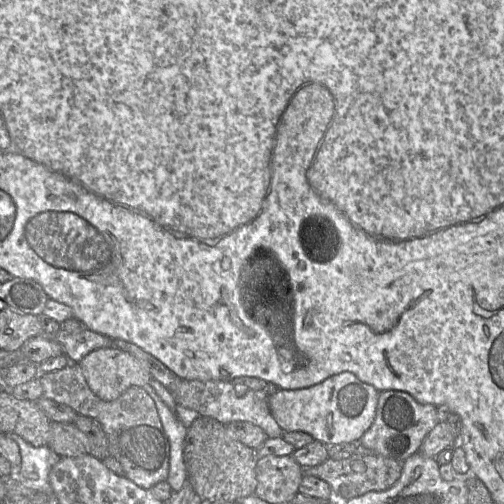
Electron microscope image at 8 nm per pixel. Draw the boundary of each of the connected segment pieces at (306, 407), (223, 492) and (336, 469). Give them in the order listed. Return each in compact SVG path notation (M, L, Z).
M352 372L332 375L314 386L295 390L279 389L267 397L274 419L283 431L302 431L326 445L355 443L370 428L376 416L379 391L372 385L359 380Z
M199 416L187 429L184 440L184 462L187 480L196 494L204 500L237 502L254 494L257 487L256 450L235 439L224 424L213 418Z
M374 453L372 455L352 455L349 458L334 460L328 458L320 465L305 468L304 475L316 476L326 481L332 489L332 497L337 502L347 501L370 491L383 491L390 488L401 476L403 462Z

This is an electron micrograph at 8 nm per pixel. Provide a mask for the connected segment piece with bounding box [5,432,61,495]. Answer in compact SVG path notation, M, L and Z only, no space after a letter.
M15 433L5 434L18 445L21 454L21 465L14 470L14 475L25 488L37 491L40 489L43 493L46 489L50 495L54 495L49 482L49 472L61 456L49 446L35 447Z

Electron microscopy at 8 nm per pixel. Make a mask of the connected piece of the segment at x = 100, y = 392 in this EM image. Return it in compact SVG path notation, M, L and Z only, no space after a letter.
M100 348L79 363L91 391L103 401L117 399L130 387L143 387L152 377L134 356L116 348Z

